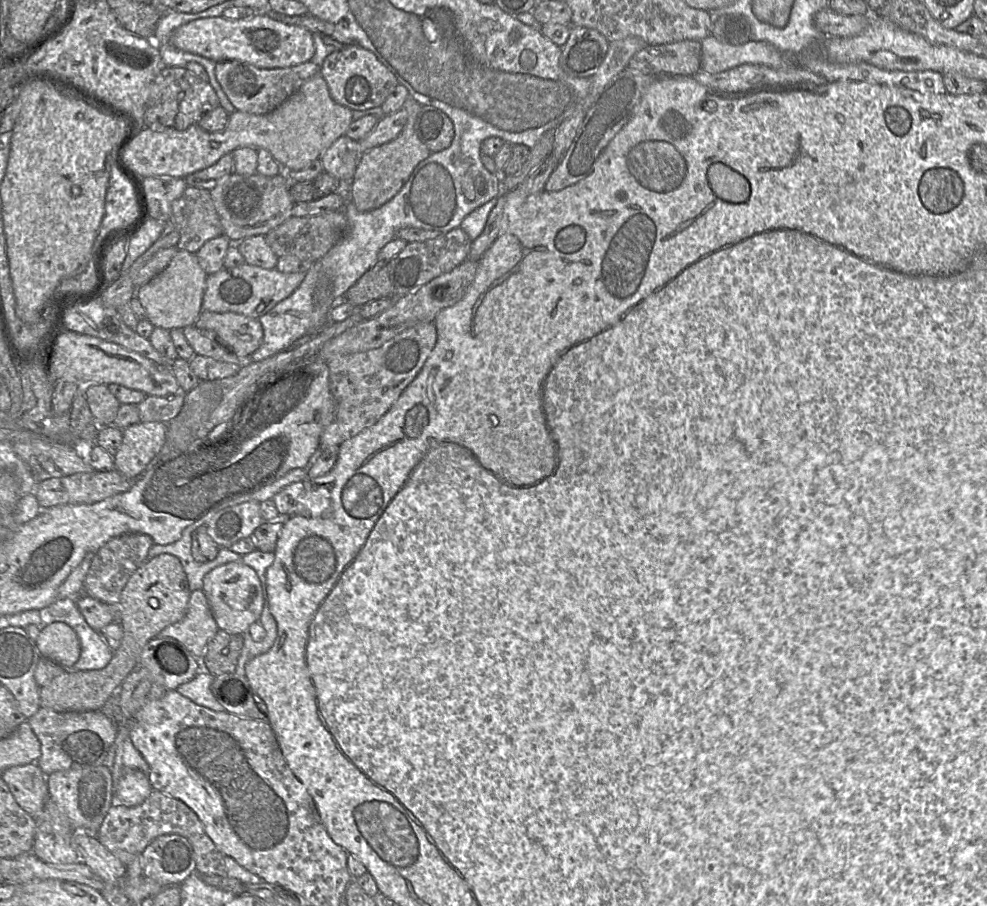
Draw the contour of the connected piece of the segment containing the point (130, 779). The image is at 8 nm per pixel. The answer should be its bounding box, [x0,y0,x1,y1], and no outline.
[113,770,152,806]

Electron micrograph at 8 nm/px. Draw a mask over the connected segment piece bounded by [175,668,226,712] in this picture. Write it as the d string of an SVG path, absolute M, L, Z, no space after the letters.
M202 668L192 680L180 685L175 691L197 705L215 712L226 711L213 696L211 690L213 680L214 676Z

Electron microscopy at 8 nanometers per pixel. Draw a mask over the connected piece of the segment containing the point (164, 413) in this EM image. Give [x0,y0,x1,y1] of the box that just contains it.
[137,392,184,423]

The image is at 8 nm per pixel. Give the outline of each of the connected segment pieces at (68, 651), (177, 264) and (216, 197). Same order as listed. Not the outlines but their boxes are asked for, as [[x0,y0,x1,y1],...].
[[35,622,81,669],[135,250,207,329],[210,171,294,243]]

